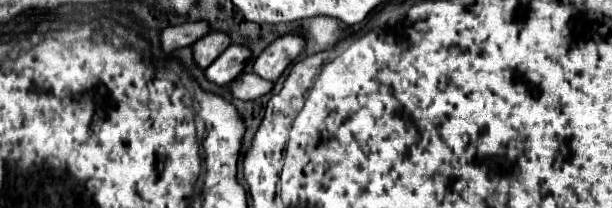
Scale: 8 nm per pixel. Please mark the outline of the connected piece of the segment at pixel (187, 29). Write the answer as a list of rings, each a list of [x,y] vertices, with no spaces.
[[[194,22],[194,24],[178,24],[162,30],[160,34],[160,48],[170,54],[174,50],[186,48],[200,40],[204,34],[208,34],[208,26],[204,22]]]

